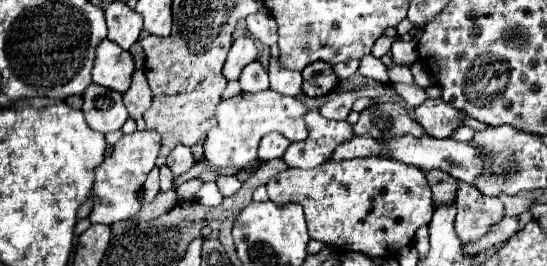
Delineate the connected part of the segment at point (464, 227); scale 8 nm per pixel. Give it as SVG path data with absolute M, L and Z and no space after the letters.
M458 184L456 206L456 232L464 244L484 236L492 224L504 218L502 202L498 198L484 196L476 186L470 184Z

